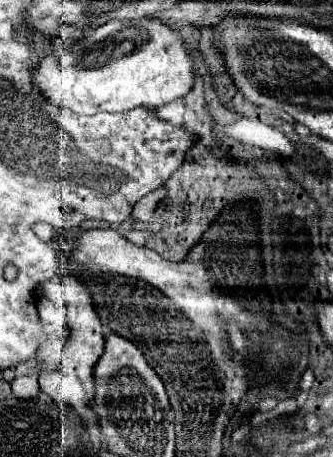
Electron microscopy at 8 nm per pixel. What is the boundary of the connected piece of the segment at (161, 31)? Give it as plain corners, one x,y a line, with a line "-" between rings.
163,19
139,23
135,31
127,23
107,23
95,35
87,35
67,53
57,47
33,69
33,87
53,105
79,115
99,111
129,111
135,107
157,109
177,97
185,97
193,85
193,61
185,41
163,27

